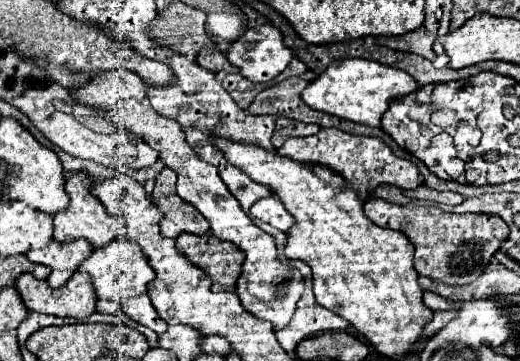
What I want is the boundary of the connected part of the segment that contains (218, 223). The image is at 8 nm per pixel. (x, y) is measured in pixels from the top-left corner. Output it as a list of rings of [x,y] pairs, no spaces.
[[[117,69],[117,71],[103,71],[101,75],[95,75],[87,81],[87,85],[73,87],[69,89],[71,97],[79,105],[103,109],[107,113],[107,119],[119,127],[127,127],[131,133],[139,135],[149,143],[159,153],[159,159],[165,163],[165,167],[173,169],[177,173],[177,195],[191,203],[211,225],[211,233],[217,239],[227,239],[235,247],[239,247],[245,253],[245,263],[243,263],[243,273],[237,281],[237,295],[243,303],[243,307],[253,313],[257,319],[271,321],[273,329],[279,331],[287,327],[291,321],[297,301],[303,295],[303,275],[299,269],[281,263],[277,259],[277,247],[275,239],[255,227],[255,223],[243,213],[239,201],[229,193],[227,185],[221,181],[217,167],[201,161],[195,151],[187,145],[185,135],[173,119],[167,119],[159,113],[153,111],[147,95],[145,95],[145,85],[139,75],[127,69]]]

